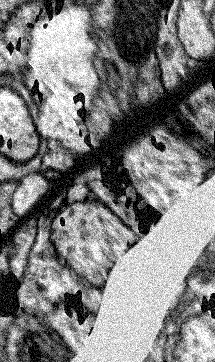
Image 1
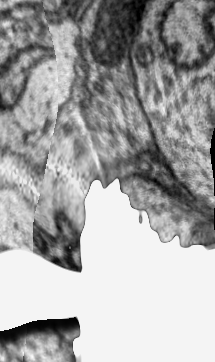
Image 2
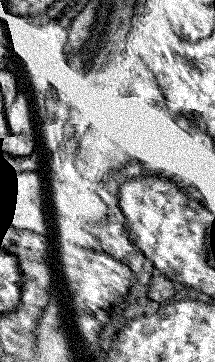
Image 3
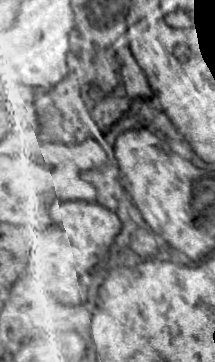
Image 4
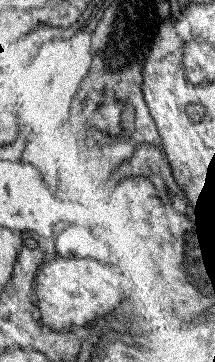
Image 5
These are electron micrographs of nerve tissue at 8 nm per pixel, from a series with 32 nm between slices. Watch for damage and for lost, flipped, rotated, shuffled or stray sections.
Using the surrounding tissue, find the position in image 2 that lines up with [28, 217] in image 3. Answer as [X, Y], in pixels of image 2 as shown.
[2, 233]

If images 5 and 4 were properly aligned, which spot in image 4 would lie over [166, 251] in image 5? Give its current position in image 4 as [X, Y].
[172, 195]

